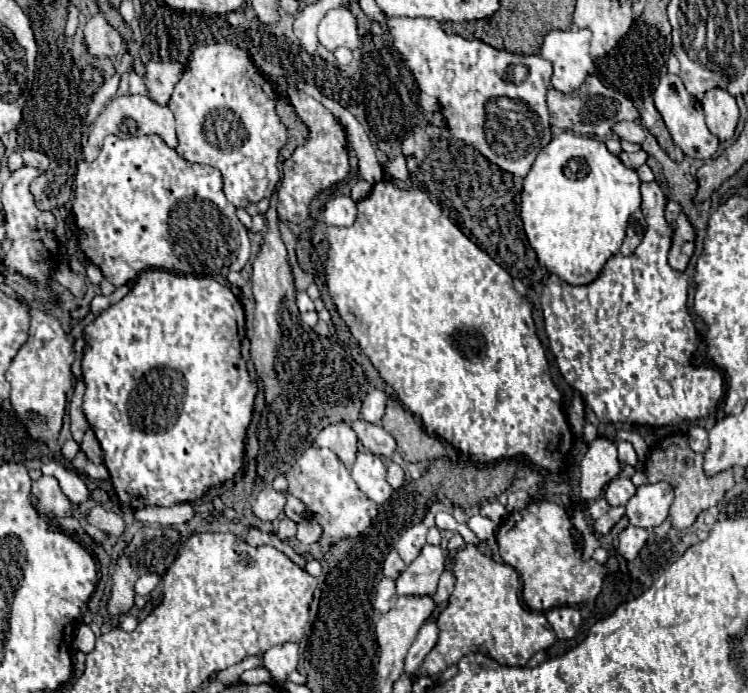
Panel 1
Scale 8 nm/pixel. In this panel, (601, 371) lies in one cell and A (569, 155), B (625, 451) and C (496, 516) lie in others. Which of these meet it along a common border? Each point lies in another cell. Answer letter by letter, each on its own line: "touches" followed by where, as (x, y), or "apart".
A: touches (583, 284)
B: apart
C: apart

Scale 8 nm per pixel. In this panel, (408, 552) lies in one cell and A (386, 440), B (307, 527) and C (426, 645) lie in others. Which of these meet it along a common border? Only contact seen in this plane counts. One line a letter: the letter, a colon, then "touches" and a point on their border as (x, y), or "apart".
A: apart
B: apart
C: apart

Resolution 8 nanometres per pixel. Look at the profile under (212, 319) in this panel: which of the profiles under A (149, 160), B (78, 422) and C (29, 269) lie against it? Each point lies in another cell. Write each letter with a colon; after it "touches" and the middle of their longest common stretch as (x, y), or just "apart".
A: touches (171, 271)
B: touches (82, 403)
C: apart

